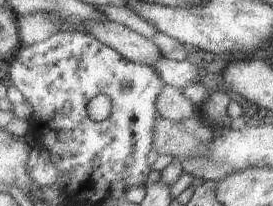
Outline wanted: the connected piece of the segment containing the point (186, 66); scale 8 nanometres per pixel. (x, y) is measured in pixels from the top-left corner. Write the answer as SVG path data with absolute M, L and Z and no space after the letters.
M167 58L156 61L151 65L160 73L160 77L166 81L166 84L176 88L184 88L189 83L204 84L201 82L200 68L190 61L175 61Z

